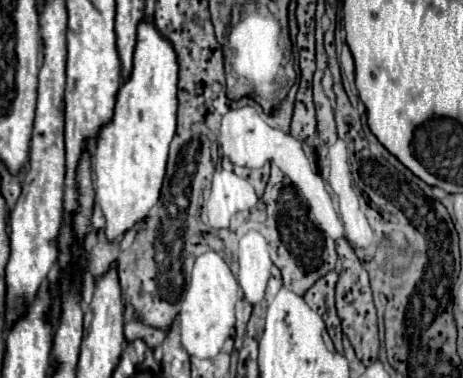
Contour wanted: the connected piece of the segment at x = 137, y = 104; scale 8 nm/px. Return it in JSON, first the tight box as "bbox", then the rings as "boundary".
{"bbox":[92,18,178,240],"boundary":[[[144,18],[138,24],[130,78],[120,84],[112,120],[100,128],[92,154],[96,202],[106,218],[106,236],[110,240],[136,230],[138,222],[158,202],[166,174],[168,144],[176,132],[176,86],[178,62],[174,46]]]}

